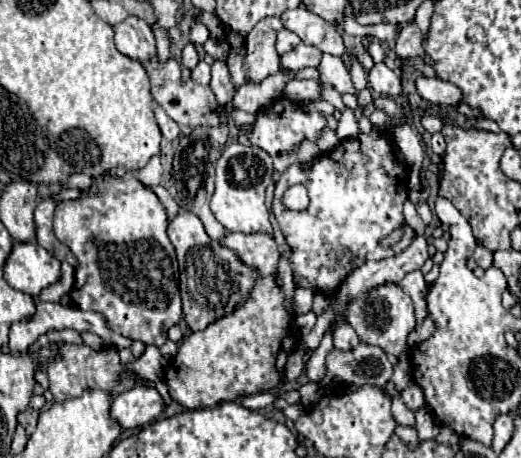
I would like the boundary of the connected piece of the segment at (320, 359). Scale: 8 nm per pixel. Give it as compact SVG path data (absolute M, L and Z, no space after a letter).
M326 334L320 342L320 346L314 350L314 354L308 356L306 362L306 370L304 374L308 376L308 380L320 384L322 378L326 376L326 354L332 350L332 334Z

